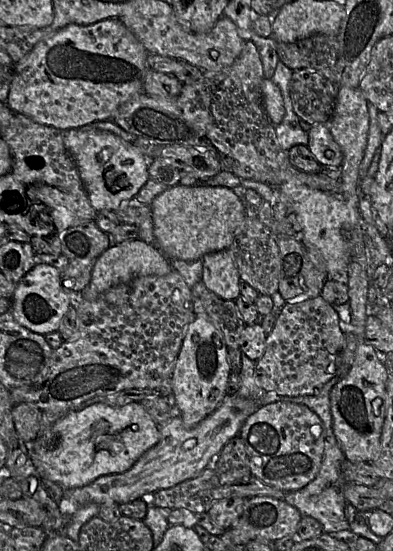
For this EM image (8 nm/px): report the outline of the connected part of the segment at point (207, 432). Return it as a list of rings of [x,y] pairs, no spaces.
[[[227,396],[220,406],[208,417],[203,419],[193,428],[187,428],[181,417],[173,417],[160,426],[159,442],[145,452],[135,464],[126,472],[118,474],[104,475],[88,485],[65,489],[65,499],[69,499],[74,503],[75,508],[79,508],[89,503],[103,504],[124,504],[132,502],[136,499],[145,500],[158,490],[172,488],[185,480],[189,480],[199,476],[220,454],[225,444],[232,438],[239,435],[239,432],[246,419],[256,411],[259,404],[256,400],[249,400],[243,397]]]

